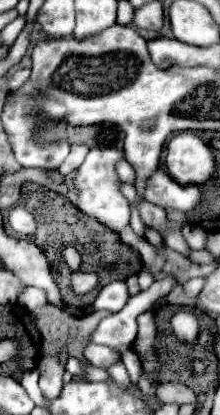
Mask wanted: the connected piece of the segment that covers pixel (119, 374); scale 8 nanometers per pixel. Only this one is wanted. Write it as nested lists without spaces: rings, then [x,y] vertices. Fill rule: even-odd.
[[[122,362],[112,364],[110,370],[106,370],[106,372],[110,374],[112,380],[116,380],[116,382],[120,382],[120,384],[128,384],[128,372],[126,372],[126,368],[124,368]]]

